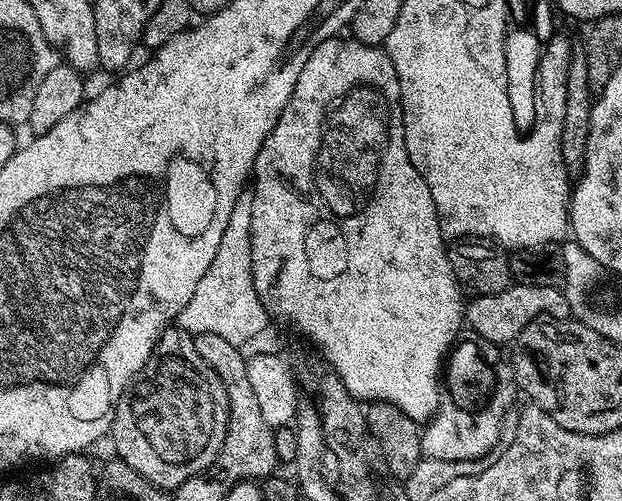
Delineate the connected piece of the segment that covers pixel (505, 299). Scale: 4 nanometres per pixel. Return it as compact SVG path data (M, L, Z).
M512 284L496 294L474 295L465 306L465 322L470 333L485 336L485 340L490 342L511 344L522 332L522 329L535 318L546 316L548 318L570 319L572 317L571 306L562 289L555 284L543 285L547 286Z

